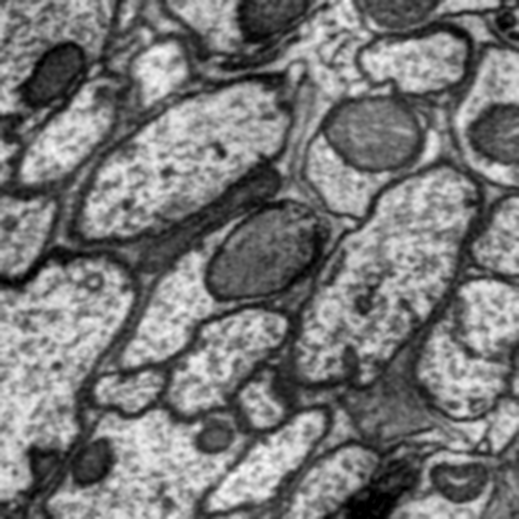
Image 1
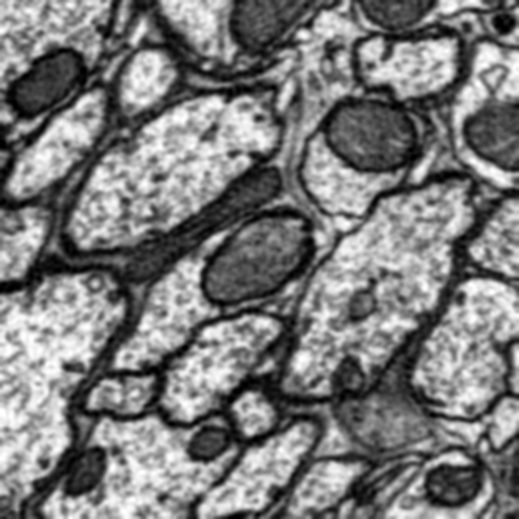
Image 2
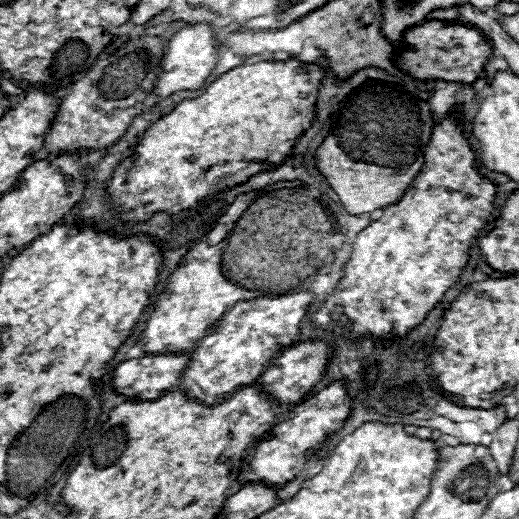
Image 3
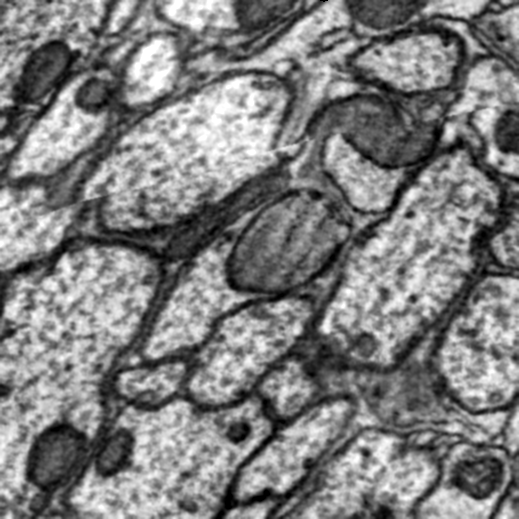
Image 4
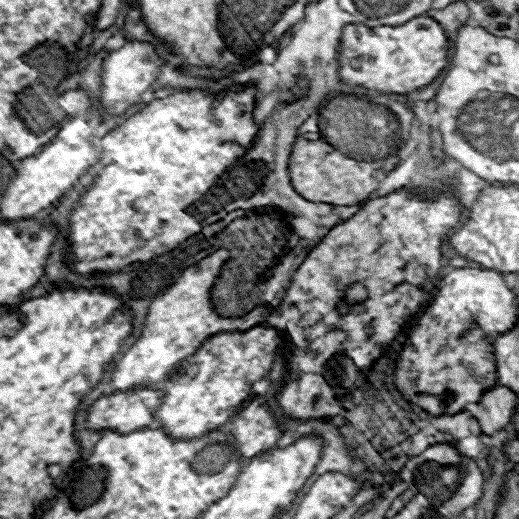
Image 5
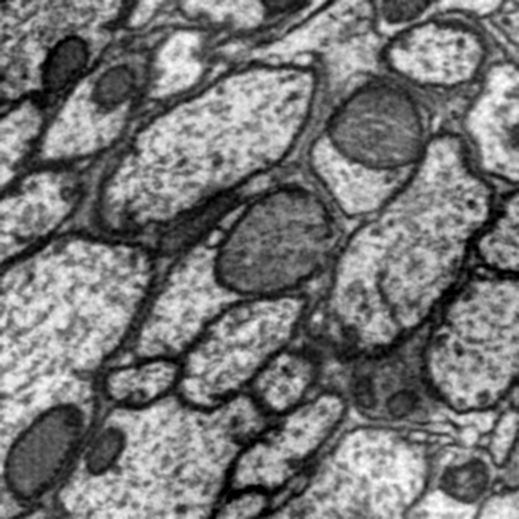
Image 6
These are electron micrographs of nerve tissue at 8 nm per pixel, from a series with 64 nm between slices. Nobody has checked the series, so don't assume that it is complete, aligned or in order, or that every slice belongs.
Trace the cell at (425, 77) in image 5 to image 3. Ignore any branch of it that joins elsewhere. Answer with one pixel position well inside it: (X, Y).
(436, 50)

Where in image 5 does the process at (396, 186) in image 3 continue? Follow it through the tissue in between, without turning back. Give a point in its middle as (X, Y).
(319, 172)

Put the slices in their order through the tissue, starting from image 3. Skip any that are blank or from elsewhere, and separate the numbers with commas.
3, 6, 4, 1, 2, 5

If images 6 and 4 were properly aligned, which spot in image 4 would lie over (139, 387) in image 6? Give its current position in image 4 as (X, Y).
(155, 384)

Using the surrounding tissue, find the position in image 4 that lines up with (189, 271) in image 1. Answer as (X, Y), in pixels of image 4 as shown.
(205, 268)

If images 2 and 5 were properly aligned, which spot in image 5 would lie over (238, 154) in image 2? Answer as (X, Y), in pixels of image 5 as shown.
(228, 144)

